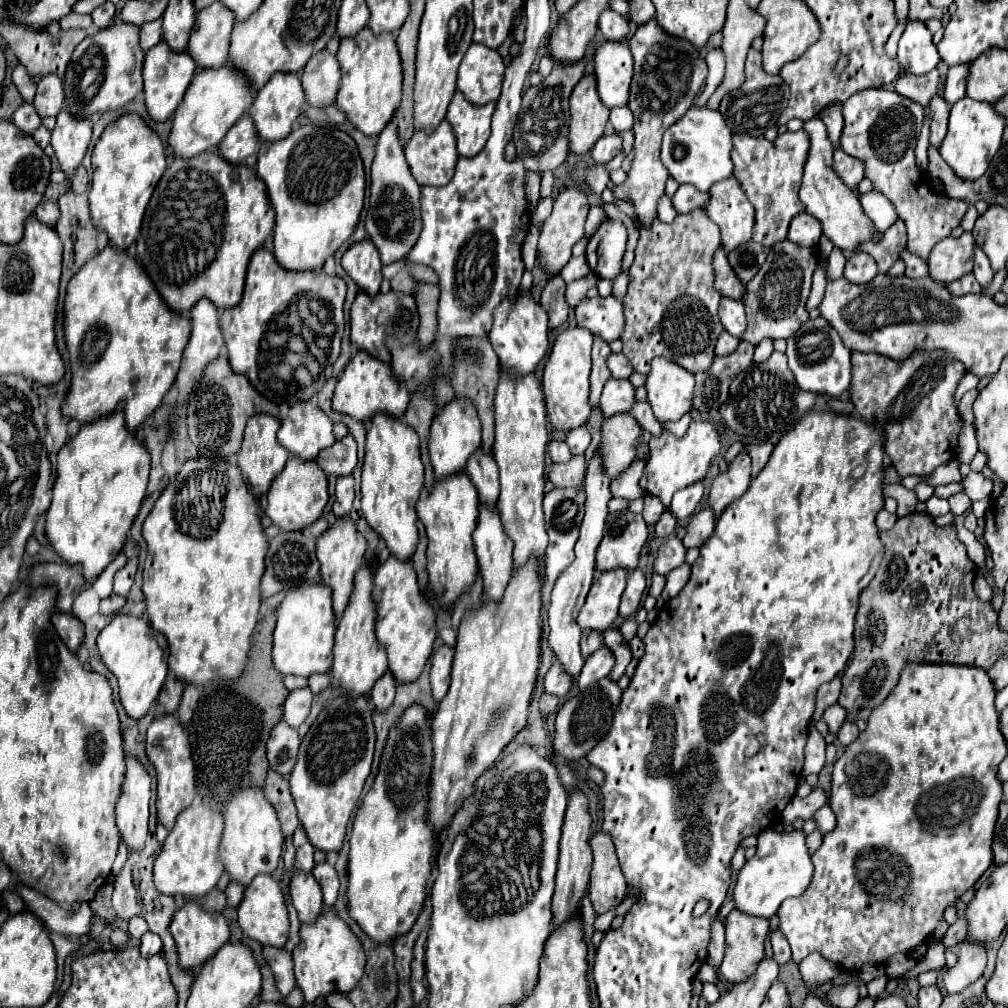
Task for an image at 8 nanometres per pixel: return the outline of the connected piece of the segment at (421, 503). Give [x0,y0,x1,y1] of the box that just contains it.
[415,472,477,608]

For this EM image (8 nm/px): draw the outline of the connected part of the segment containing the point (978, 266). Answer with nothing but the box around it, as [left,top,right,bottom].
[973,246,993,288]

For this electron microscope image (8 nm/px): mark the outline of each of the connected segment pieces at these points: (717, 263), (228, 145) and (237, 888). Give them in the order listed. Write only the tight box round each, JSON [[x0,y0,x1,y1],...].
[[713,248,745,300],[219,114,259,164],[227,880,247,906]]

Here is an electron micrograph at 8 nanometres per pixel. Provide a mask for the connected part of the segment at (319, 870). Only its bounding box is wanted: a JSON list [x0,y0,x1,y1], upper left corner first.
[313,862,339,906]

